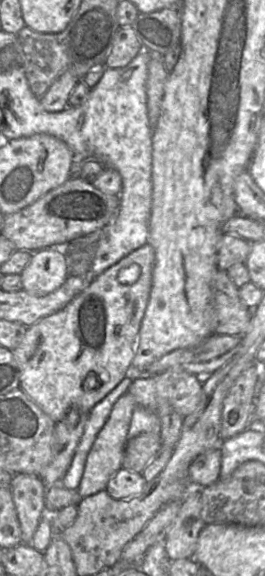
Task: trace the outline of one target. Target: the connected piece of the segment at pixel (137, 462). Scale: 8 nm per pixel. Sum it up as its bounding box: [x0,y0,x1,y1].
[122,433,161,473]

